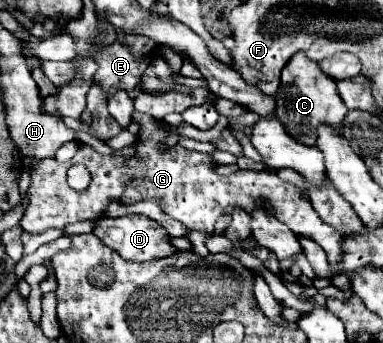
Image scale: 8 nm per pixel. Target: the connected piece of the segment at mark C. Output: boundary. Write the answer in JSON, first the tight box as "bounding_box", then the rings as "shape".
{"bounding_box":[275,54,347,146],"shape":[[[295,54],[295,58],[291,58],[291,62],[283,68],[281,86],[275,92],[275,102],[277,102],[279,122],[283,124],[287,134],[291,134],[291,138],[295,138],[297,142],[301,142],[305,146],[315,146],[317,126],[321,126],[321,124],[329,124],[335,130],[335,134],[341,136],[341,126],[343,126],[343,118],[347,114],[347,108],[343,106],[343,102],[335,90],[335,82],[331,78],[327,78],[319,70],[319,64],[311,62],[305,54]]]}

